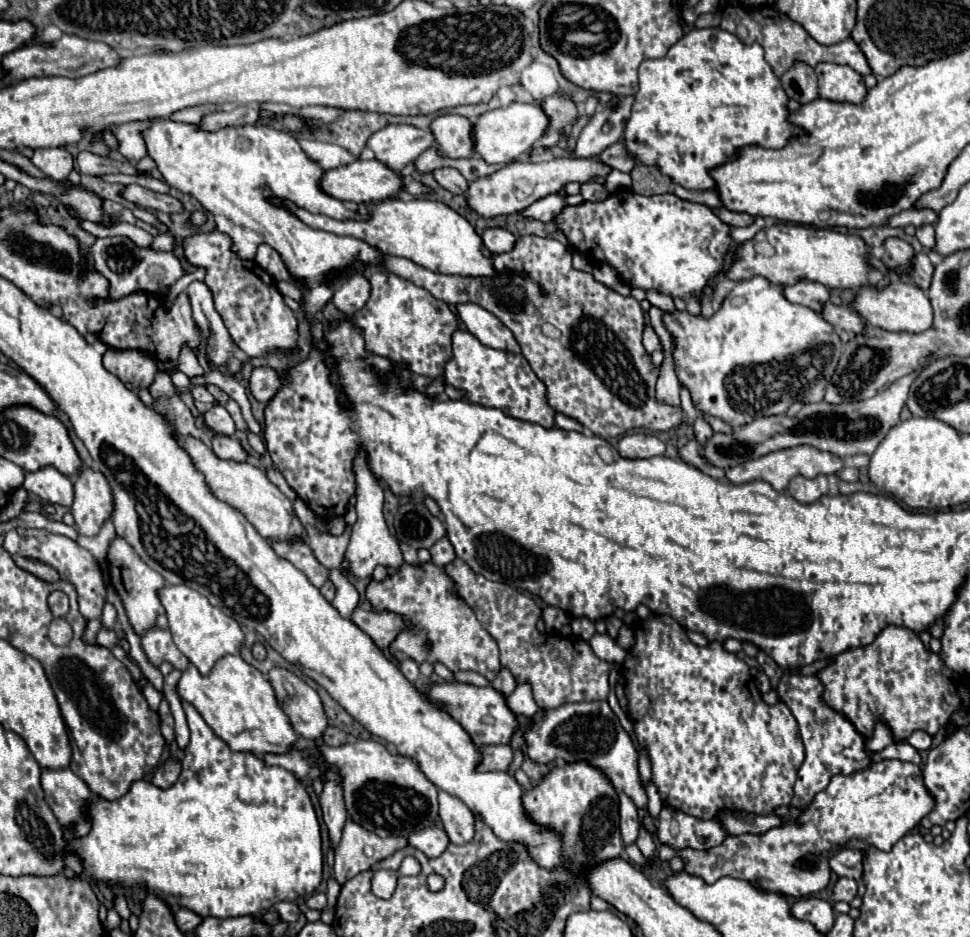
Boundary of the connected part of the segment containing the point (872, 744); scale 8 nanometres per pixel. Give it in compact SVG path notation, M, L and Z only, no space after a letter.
M880 720L880 722L874 726L874 738L868 742L868 748L880 752L882 748L890 746L892 742L894 742L894 740L892 740L892 730Z

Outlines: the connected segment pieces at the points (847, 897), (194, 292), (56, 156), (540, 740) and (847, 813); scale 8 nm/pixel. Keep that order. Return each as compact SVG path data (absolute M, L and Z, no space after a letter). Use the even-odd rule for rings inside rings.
M838 878L838 882L834 884L834 900L842 900L842 902L850 902L856 896L856 882L852 878Z
M194 280L188 286L188 296L190 296L190 302L192 302L194 320L206 336L208 360L212 364L216 364L218 368L224 368L226 374L238 376L240 370L242 370L242 362L232 354L234 342L230 340L230 334L228 334L220 314L214 308L212 290L204 282ZM212 348L216 348L216 350L212 350Z
M38 148L32 162L52 180L66 180L74 168L74 158L62 148Z
M576 702L554 710L538 710L530 718L524 740L524 752L530 760L550 766L556 766L558 762L588 762L590 766L600 768L616 790L624 790L638 808L646 808L648 798L638 776L638 752L608 702Z
M882 760L864 772L834 776L828 788L816 794L814 802L800 812L800 824L786 820L782 828L772 828L762 836L728 836L722 846L708 852L660 846L660 858L670 860L672 856L682 856L686 872L704 878L708 884L716 882L720 876L736 876L762 890L802 898L816 894L828 884L828 860L836 848L840 850L852 846L864 850L866 846L876 846L880 850L888 850L896 844L896 840L900 840L900 836L916 828L932 810L934 796L922 782L922 768L912 762Z

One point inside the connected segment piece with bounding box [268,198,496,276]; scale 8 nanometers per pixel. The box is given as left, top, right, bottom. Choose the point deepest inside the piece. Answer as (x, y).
(427, 232)

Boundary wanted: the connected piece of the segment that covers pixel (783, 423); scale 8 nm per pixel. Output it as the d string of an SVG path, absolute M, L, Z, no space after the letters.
M918 372L908 374L900 380L896 380L890 388L880 392L874 398L860 400L860 402L848 402L848 404L804 404L802 410L796 416L766 416L756 418L752 424L746 424L744 428L734 430L732 434L714 434L704 448L704 458L718 466L718 468L732 468L738 464L744 464L748 460L760 458L768 452L808 444L822 452L836 454L840 458L854 456L854 454L872 454L878 444L884 440L888 430L900 422L900 410L906 406L904 400L908 398L908 390L912 386L912 380L918 376Z

